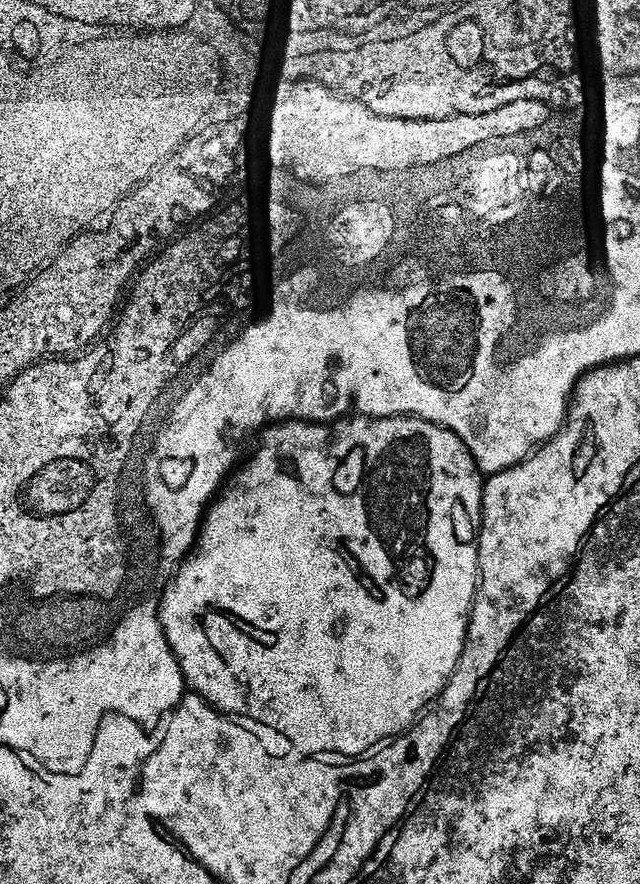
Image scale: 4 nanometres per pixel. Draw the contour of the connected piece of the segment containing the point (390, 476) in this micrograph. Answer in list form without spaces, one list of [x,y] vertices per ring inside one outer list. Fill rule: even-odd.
[[[353,415],[351,418],[326,424],[308,423],[307,420],[285,420],[273,423],[265,428],[268,429],[261,434],[260,445],[256,448],[256,457],[249,462],[248,469],[245,472],[237,471],[231,477],[230,486],[225,487],[217,495],[214,508],[209,510],[199,555],[195,557],[195,560],[180,565],[184,577],[181,580],[176,580],[171,591],[168,592],[168,598],[164,604],[164,624],[167,624],[172,644],[175,644],[176,651],[180,653],[180,657],[184,660],[184,669],[185,672],[188,672],[188,679],[192,680],[192,684],[196,684],[196,688],[200,688],[200,692],[204,692],[204,696],[208,696],[210,700],[215,701],[215,704],[219,704],[226,715],[243,718],[248,722],[265,724],[269,731],[276,733],[278,736],[279,734],[282,735],[281,737],[285,741],[289,739],[296,740],[296,744],[299,744],[304,751],[361,752],[366,756],[380,745],[407,733],[417,723],[421,714],[444,693],[448,683],[452,681],[452,676],[456,673],[456,668],[460,665],[460,659],[464,654],[464,647],[468,641],[468,627],[472,622],[472,608],[476,605],[476,597],[480,586],[480,526],[484,514],[484,485],[486,480],[480,471],[480,467],[476,465],[476,460],[470,454],[466,442],[462,442],[462,438],[458,438],[458,434],[454,434],[448,428],[420,420],[416,416],[391,416],[390,418],[374,420],[371,416]]]

